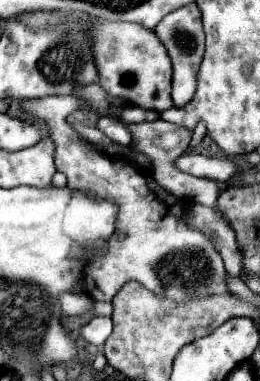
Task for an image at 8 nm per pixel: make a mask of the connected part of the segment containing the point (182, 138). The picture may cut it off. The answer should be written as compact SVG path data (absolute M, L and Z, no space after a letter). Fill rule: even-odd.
M164 120L142 122L142 124L128 124L128 128L132 130L132 144L138 146L140 152L144 152L146 156L152 158L154 178L160 180L160 186L164 186L174 196L186 196L186 198L192 198L192 200L200 202L202 206L208 206L208 208L216 210L216 214L226 220L226 216L218 208L218 194L220 194L218 182L208 180L208 178L196 178L196 176L180 172L176 168L176 160L186 150L188 142L192 140L192 130L188 130L184 126L178 126L178 124L172 124L172 122L164 122Z

